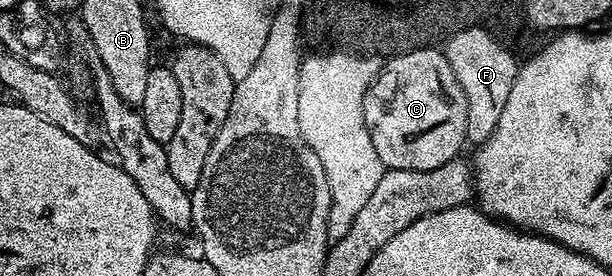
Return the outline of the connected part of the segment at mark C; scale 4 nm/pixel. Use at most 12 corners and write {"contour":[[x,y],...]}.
{"contour":[[433,49],[391,58],[364,96],[385,169],[461,156],[466,107]]}

